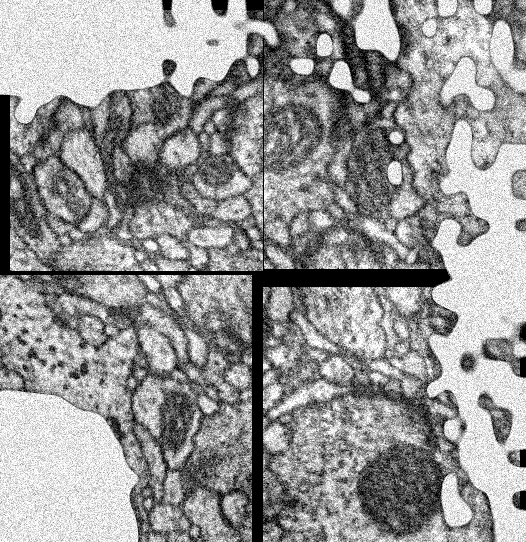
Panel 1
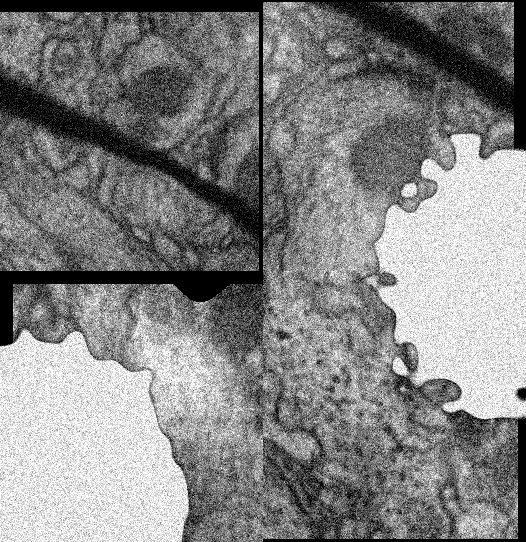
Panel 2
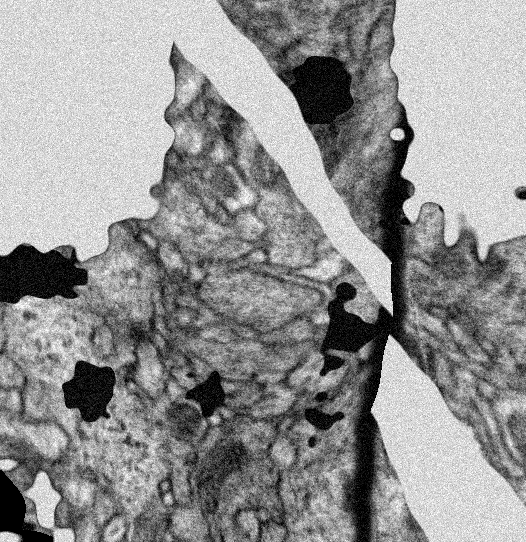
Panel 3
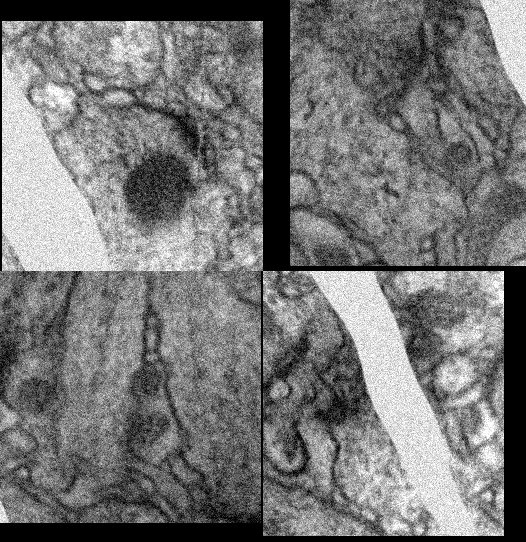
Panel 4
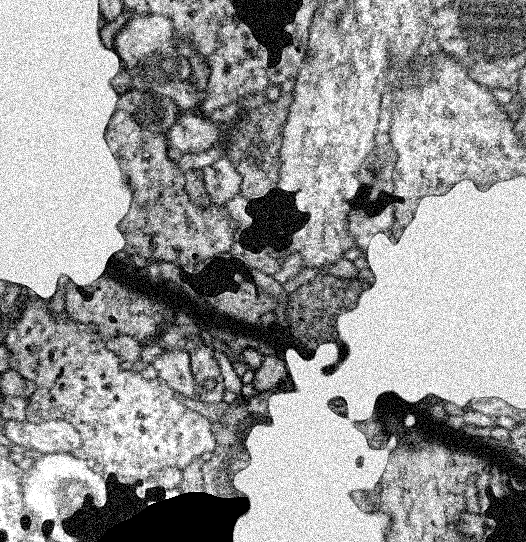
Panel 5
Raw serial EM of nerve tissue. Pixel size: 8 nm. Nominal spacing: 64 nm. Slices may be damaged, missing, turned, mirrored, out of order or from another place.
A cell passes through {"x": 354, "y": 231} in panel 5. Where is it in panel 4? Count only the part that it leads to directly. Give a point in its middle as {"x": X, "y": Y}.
{"x": 155, "y": 431}

